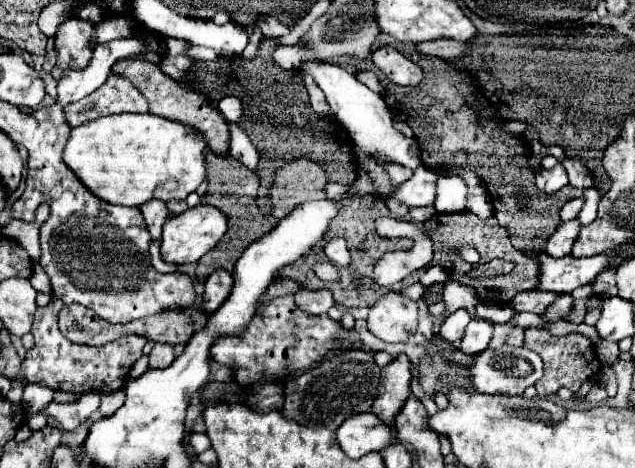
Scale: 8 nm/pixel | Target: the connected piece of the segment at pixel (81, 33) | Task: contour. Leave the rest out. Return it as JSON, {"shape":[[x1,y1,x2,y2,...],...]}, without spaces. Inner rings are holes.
{"shape":[[71,16,65,20,55,34,55,48,59,52,57,64,51,70,55,80,61,80,69,70,83,70,93,58,91,40,95,36,95,22]]}

